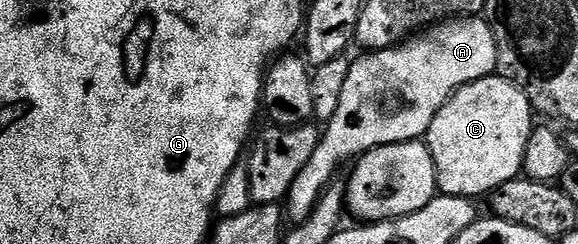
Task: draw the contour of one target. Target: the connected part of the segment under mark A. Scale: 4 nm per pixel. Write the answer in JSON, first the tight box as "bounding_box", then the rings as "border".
{"bounding_box":[286,16,496,221],"border":[[[461,16],[431,25],[419,34],[412,34],[393,48],[382,48],[360,54],[357,60],[350,63],[350,74],[346,74],[346,86],[342,86],[342,98],[338,108],[334,110],[334,118],[323,125],[320,141],[314,150],[314,158],[302,166],[302,174],[294,178],[294,186],[289,190],[286,200],[286,212],[293,221],[305,220],[316,199],[333,179],[336,167],[343,160],[355,161],[365,152],[381,148],[387,144],[407,144],[427,137],[430,122],[438,114],[438,110],[456,93],[457,88],[466,86],[483,76],[493,75],[496,67],[496,39],[487,20],[480,16]]]}

